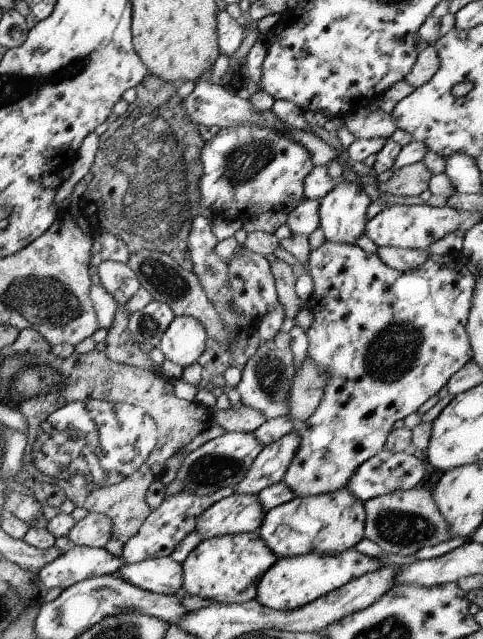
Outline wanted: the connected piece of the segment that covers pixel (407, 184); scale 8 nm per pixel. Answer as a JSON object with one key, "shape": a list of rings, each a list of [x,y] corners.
{"shape":[[[422,161],[405,165],[393,172],[385,182],[379,182],[378,191],[392,197],[417,198],[428,188],[429,179],[432,177],[430,170]]]}

